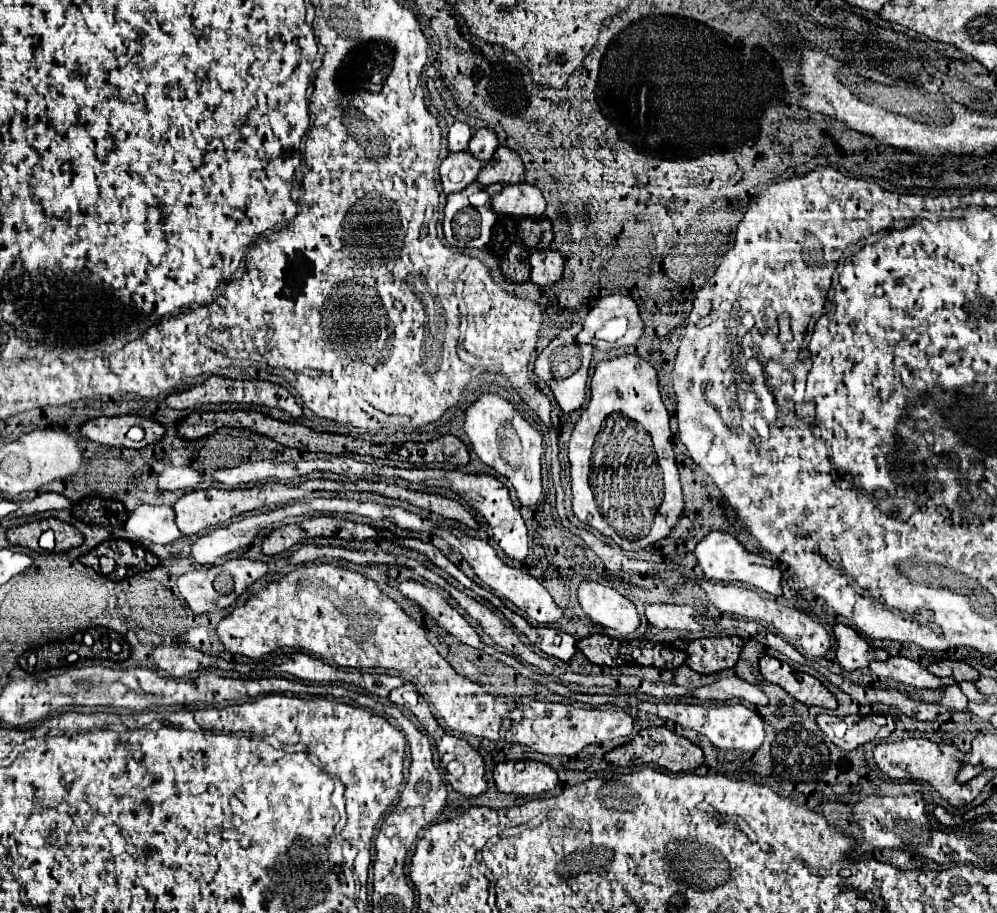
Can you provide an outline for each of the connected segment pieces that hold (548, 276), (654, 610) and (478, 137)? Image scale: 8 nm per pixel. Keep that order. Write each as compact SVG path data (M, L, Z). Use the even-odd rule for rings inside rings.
M544 248L544 250L534 250L530 256L530 280L538 284L540 288L554 284L556 280L562 278L564 270L564 258L558 250L554 248Z
M648 604L646 606L648 622L658 628L676 628L676 630L696 632L696 630L702 630L702 624L694 620L696 616L698 612L690 606L678 606L678 604Z
M480 128L478 132L474 132L474 138L470 140L468 150L470 150L478 160L488 162L488 160L494 156L494 152L496 152L498 146L500 146L500 140L498 140L496 132L492 132L490 128Z

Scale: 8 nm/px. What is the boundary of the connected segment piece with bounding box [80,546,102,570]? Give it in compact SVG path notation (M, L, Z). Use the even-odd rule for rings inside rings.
M96 546L94 550L90 550L84 556L80 556L80 562L84 566L94 566L94 570L100 570L100 558L102 558L102 554L98 552L98 546Z

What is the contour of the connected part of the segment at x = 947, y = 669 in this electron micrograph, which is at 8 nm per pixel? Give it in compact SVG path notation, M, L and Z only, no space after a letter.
M942 660L942 662L936 662L936 664L930 664L928 670L934 674L934 676L942 676L942 678L954 678L956 682L962 682L962 680L972 680L976 682L980 678L980 674L964 664L964 662L956 662L956 660Z

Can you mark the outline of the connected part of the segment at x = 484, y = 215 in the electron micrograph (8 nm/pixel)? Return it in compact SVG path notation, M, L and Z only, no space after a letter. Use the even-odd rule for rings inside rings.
M472 182L466 190L448 194L444 208L444 238L450 246L458 248L482 248L490 242L496 212L490 204L482 208L470 208L468 196L478 192L480 184ZM474 214L474 218L470 218Z

